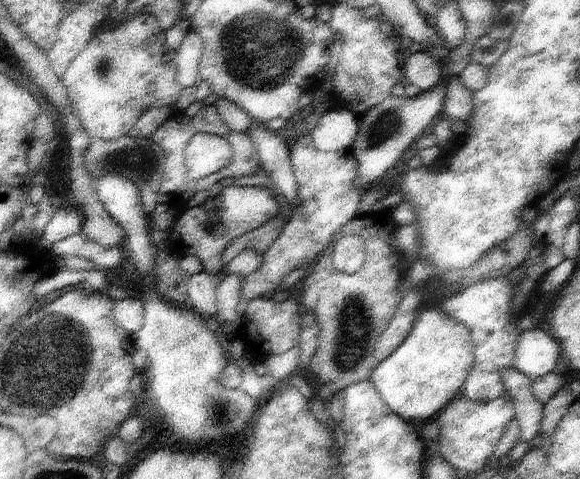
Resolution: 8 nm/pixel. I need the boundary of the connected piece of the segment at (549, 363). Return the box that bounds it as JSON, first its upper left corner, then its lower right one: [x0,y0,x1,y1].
[514,329,564,381]

